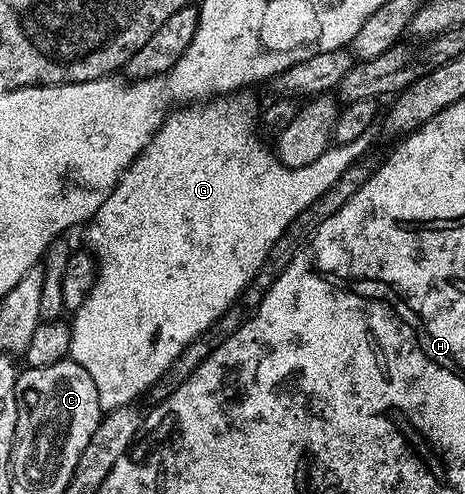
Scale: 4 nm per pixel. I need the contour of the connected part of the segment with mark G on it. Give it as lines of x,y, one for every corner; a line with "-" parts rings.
230,94
225,98
195,102
171,111
146,148
130,163
130,167
118,180
112,194
108,194
100,210
96,210
96,214
90,217
85,225
87,244
85,247
96,261
98,276
94,279
94,285
86,301
73,313
74,320
72,319
70,324
69,359
76,361
84,370
88,370
88,378
92,378
92,382
96,384
96,394
100,398
103,413
111,412
114,408
122,408
125,404
134,404
141,392
142,395
149,393
150,387
177,362
182,351
197,336
204,335
208,329
214,327
228,309
239,303
242,292
260,270
264,258
268,258
268,250
276,246
276,238
280,238
280,234
288,230
290,223
304,210
308,210
308,206
312,206
312,202
316,202
316,198
320,198
320,194
324,194
324,190
328,190
328,186
332,186
332,182
336,182
336,178
340,178
340,174
348,170
348,166
359,163
374,140
375,133
369,130
352,139
352,142
327,148
325,154
308,166
289,168
282,164
271,149
270,152
266,149
267,141
256,131
256,112
253,112
240,97
238,94

